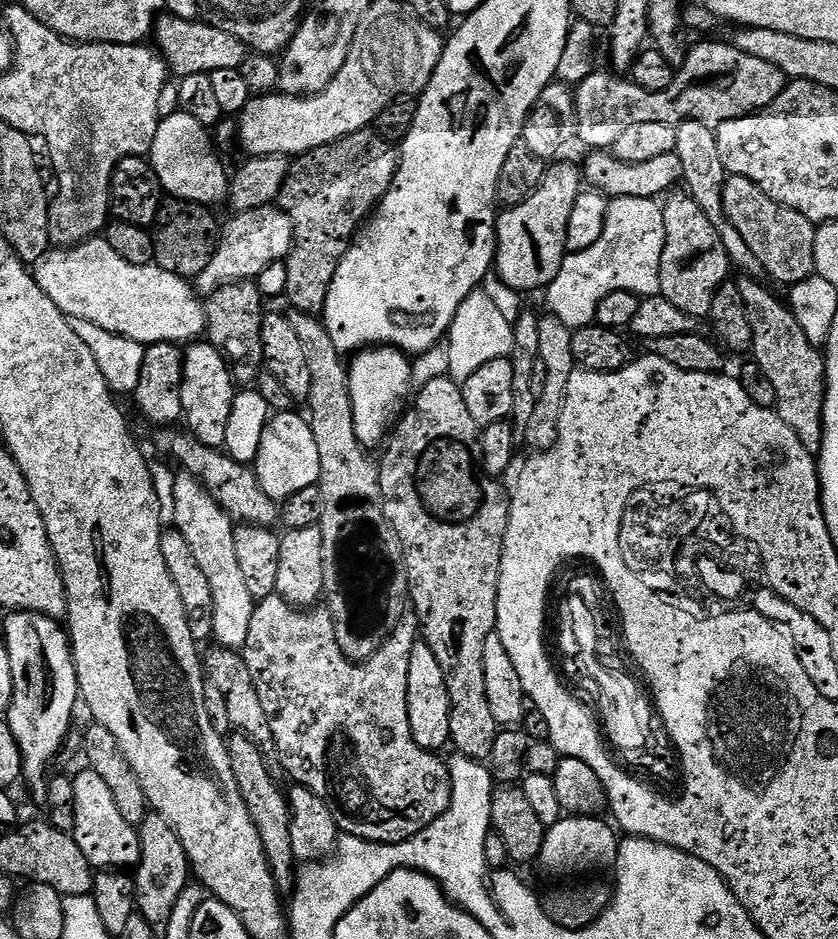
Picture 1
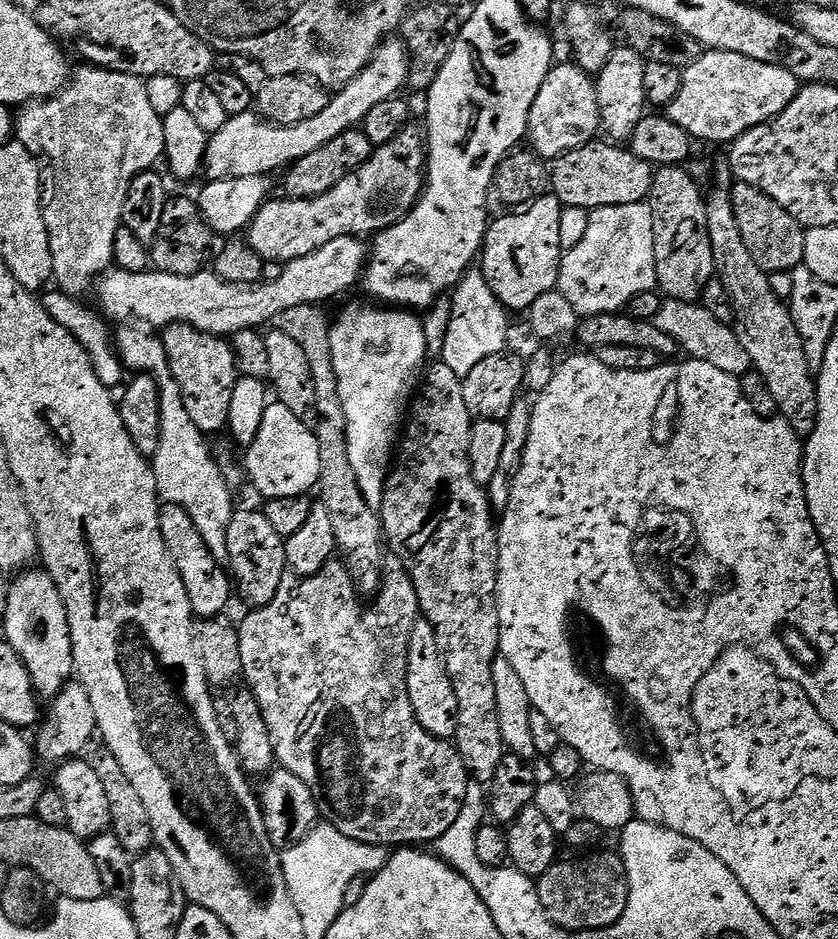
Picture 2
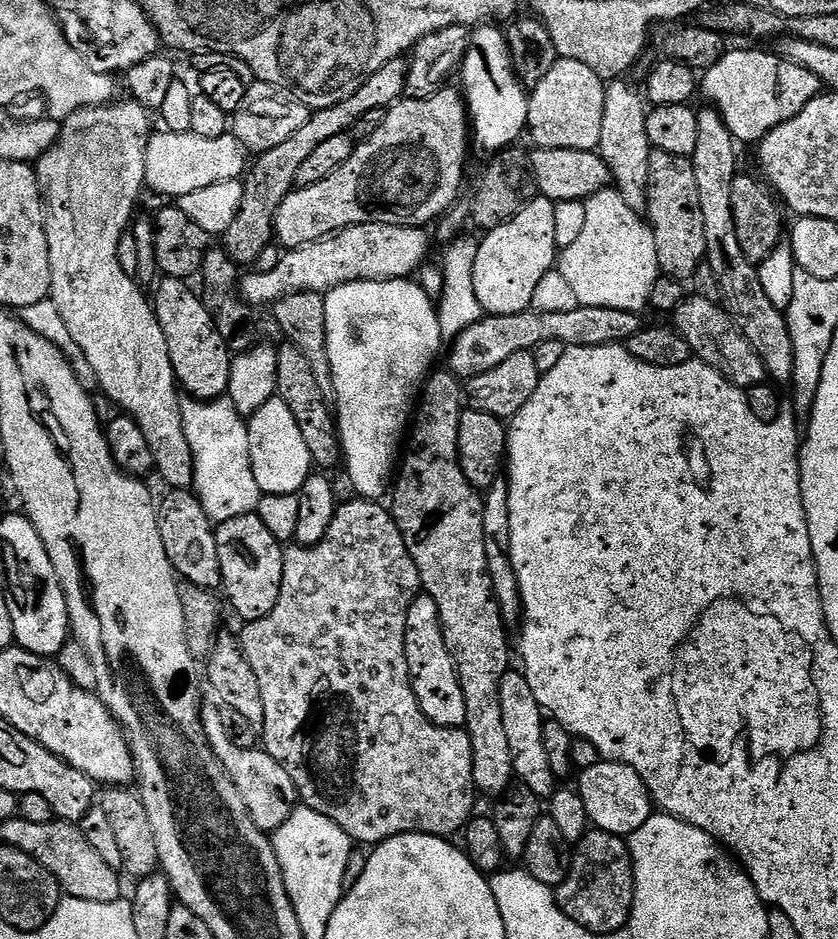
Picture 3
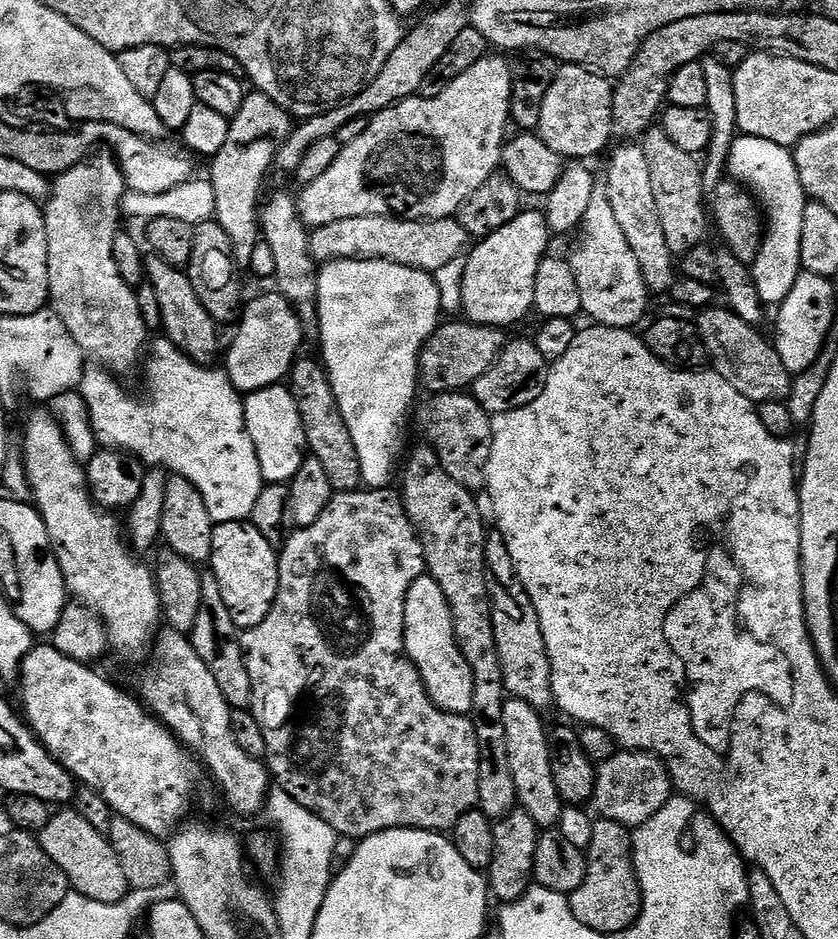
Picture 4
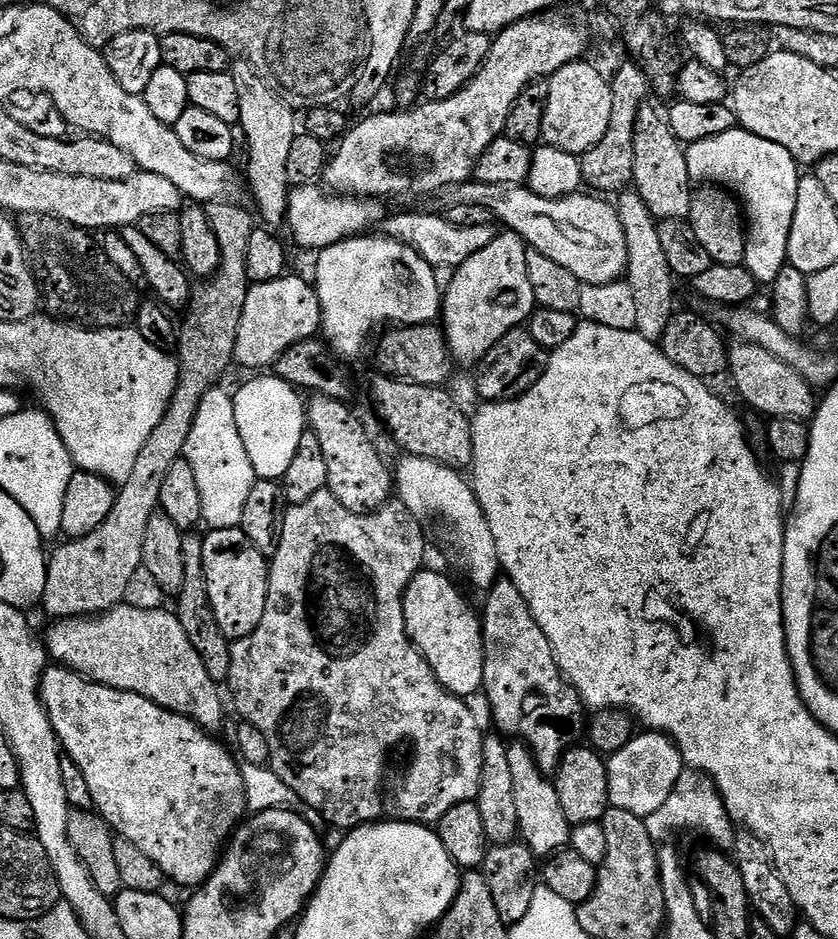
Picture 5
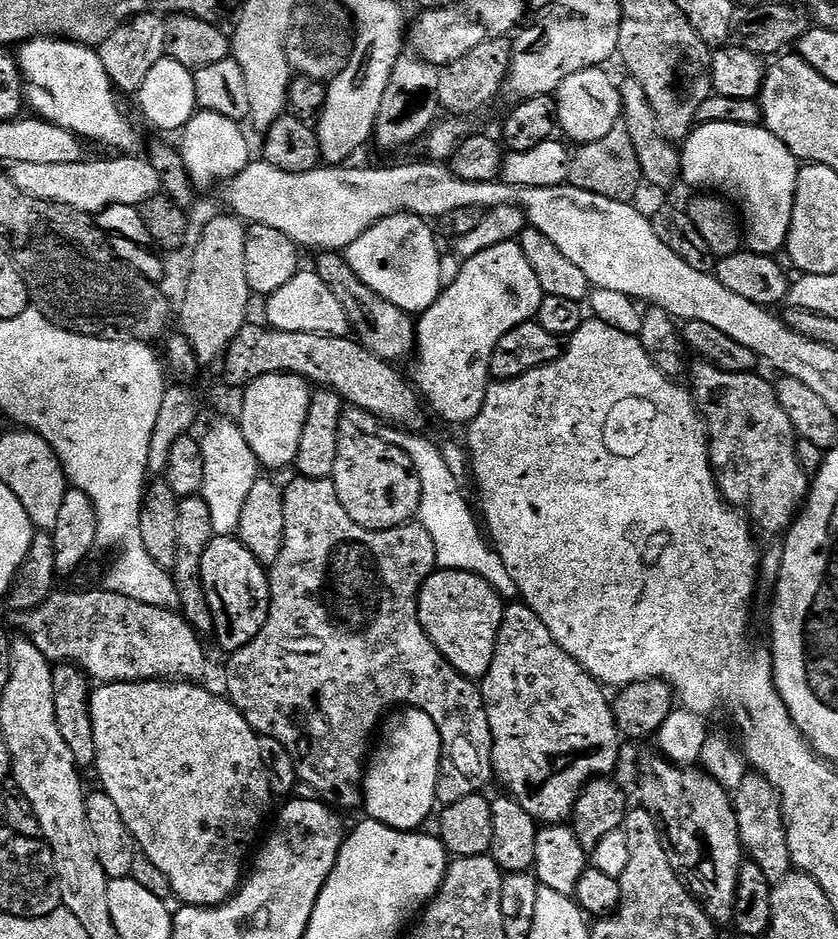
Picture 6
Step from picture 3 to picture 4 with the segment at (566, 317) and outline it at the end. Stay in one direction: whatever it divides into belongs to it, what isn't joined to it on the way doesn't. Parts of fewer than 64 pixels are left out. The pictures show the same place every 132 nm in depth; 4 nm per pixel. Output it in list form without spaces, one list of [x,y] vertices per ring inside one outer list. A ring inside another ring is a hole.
[[[459,319],[453,324],[441,323],[436,333],[422,346],[419,383],[423,387],[425,384],[429,393],[462,392],[471,389],[472,383],[482,378],[482,374],[486,374],[490,366],[494,366],[498,354],[504,349],[505,329]]]

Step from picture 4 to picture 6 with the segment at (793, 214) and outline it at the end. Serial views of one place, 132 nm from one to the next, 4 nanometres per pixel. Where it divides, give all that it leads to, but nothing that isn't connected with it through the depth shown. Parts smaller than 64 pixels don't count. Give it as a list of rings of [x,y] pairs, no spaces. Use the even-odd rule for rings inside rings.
[[[701,123],[688,133],[680,152],[682,180],[696,188],[692,190],[719,194],[735,205],[742,217],[742,240],[747,251],[770,257],[788,243],[800,170],[794,153],[767,128],[755,123]]]

